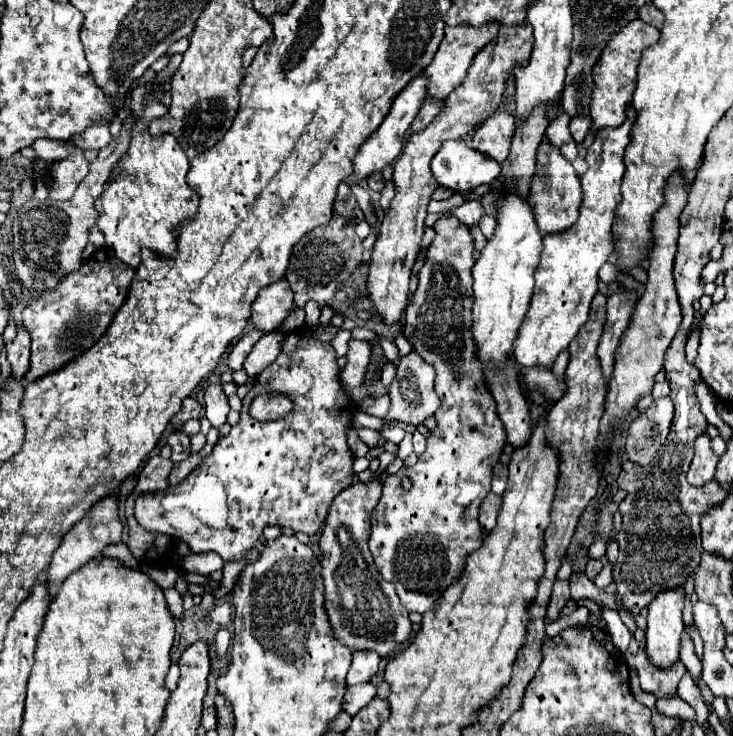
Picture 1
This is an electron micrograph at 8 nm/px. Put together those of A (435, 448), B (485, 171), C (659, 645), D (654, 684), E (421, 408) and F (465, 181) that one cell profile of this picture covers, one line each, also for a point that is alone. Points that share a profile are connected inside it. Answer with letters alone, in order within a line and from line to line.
A
B F
C
D
E

